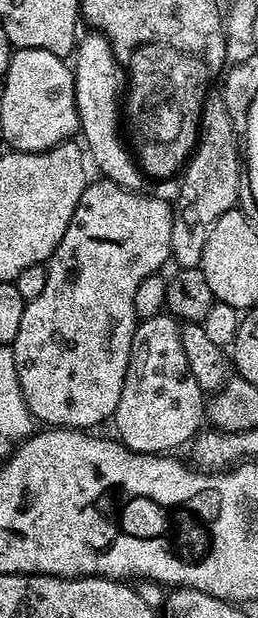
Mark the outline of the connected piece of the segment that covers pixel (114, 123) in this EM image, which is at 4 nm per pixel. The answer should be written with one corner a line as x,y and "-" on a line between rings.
82,33
78,37
71,55
75,104
81,125
79,134
80,137
85,137
83,146
92,165
94,162
101,169
99,172
101,178
109,178
128,190
140,191
143,181
141,167
127,149
127,142
123,137
123,91
127,86
127,78
122,67
121,70
117,67
118,55
113,53
113,46
105,39
105,35
88,33

